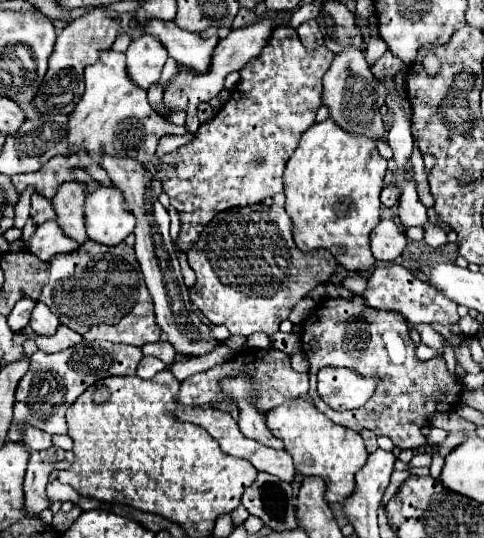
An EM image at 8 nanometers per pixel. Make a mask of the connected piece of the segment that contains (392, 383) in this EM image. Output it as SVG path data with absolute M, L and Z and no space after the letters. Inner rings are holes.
M355 295L351 301L347 299L327 299L325 303L321 303L321 307L317 307L317 313L313 313L305 323L303 323L303 331L301 331L301 339L303 339L303 353L307 355L309 361L309 395L315 403L315 407L325 413L331 421L349 427L357 433L361 433L363 429L373 431L375 435L385 435L393 441L395 447L399 449L419 449L425 443L425 437L421 433L423 427L429 425L433 413L441 413L441 411L453 411L457 409L457 405L461 403L461 393L463 393L463 383L457 375L451 375L445 359L441 355L437 355L435 359L429 361L419 361L415 355L415 343L409 337L409 327L407 321L403 321L403 315L397 313L385 313L385 311L377 311L371 309L367 305L363 305L363 299L359 295ZM323 367L347 367L359 375L365 377L377 377L379 383L375 387L373 397L367 401L367 409L355 411L355 413L337 413L331 407L323 405L323 401L319 401L317 395L317 371Z

